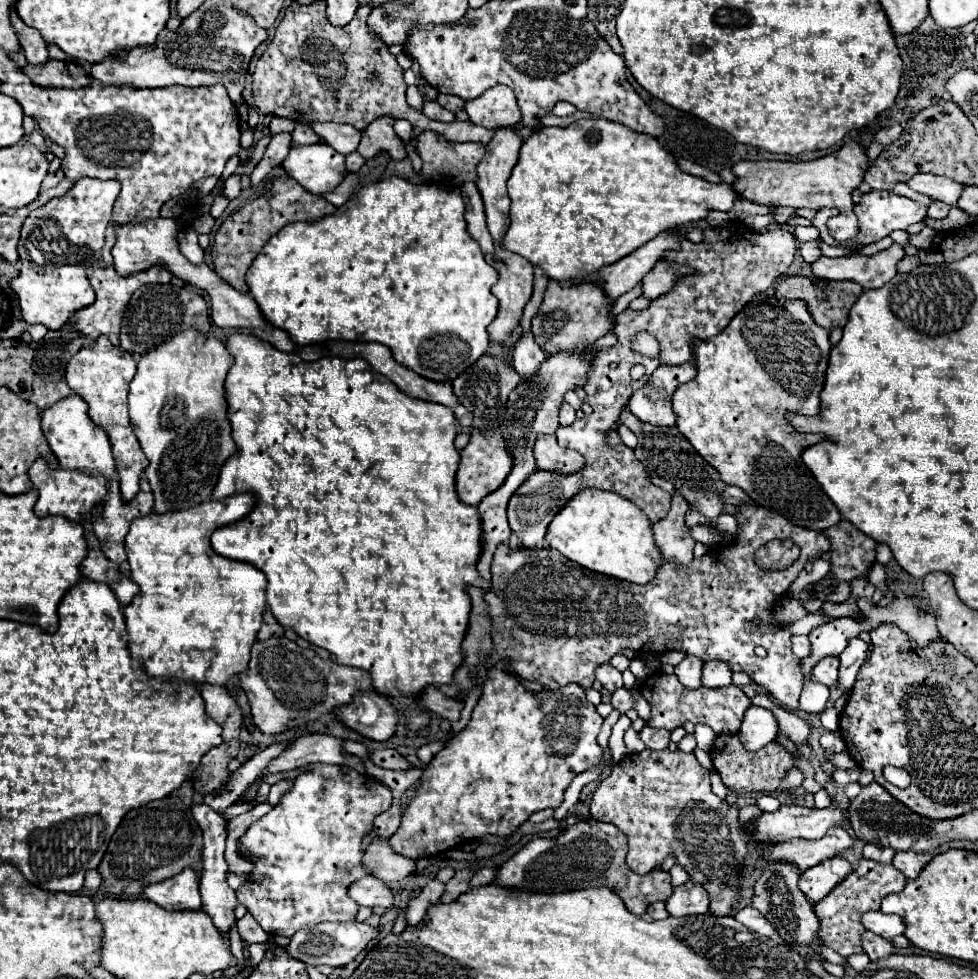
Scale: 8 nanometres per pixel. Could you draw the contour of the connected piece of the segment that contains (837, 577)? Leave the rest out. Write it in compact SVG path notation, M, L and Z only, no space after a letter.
M841 520L839 524L823 530L823 536L831 542L831 568L833 582L829 586L819 584L815 588L817 598L825 598L841 582L851 582L853 578L867 578L875 560L875 546L877 542L863 532L859 532L851 522Z

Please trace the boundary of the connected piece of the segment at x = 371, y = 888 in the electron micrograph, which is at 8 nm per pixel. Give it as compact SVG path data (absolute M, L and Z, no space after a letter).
M365 876L357 882L353 882L347 890L349 898L353 898L359 906L381 906L381 908L389 908L393 906L393 894L391 888L373 878L373 876Z

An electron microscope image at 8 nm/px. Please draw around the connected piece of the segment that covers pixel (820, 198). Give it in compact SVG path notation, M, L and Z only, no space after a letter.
M847 142L837 152L811 162L737 162L733 166L733 174L737 176L733 190L745 200L765 206L791 206L811 210L839 208L843 214L849 214L853 210L851 192L861 184L867 166L869 160L865 150L857 142Z

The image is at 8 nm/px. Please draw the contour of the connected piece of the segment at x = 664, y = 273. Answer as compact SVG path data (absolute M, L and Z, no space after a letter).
M657 262L641 280L641 288L647 300L653 300L655 296L661 296L663 292L669 292L673 286L675 276L681 274L691 274L689 268L683 268L679 264L665 264L665 262Z

